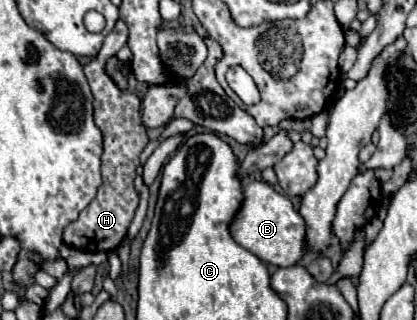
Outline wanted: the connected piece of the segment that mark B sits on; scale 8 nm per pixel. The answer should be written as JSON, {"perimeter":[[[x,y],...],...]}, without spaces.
{"perimeter":[[[251,182],[243,190],[243,194],[245,194],[243,206],[231,226],[233,238],[263,262],[269,262],[273,266],[297,264],[307,250],[307,242],[305,242],[307,224],[301,218],[301,214],[295,210],[293,202],[287,196],[273,190],[267,182]]]}

